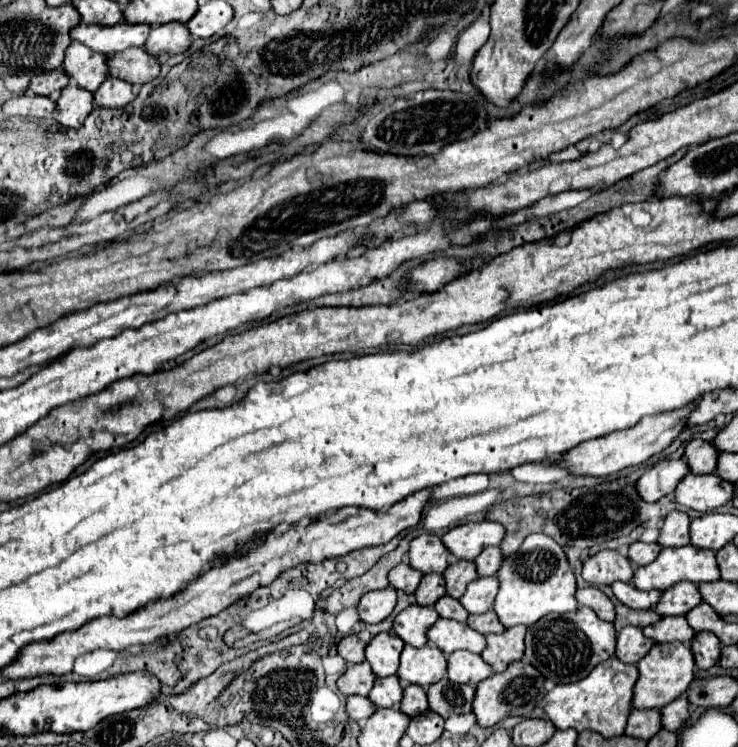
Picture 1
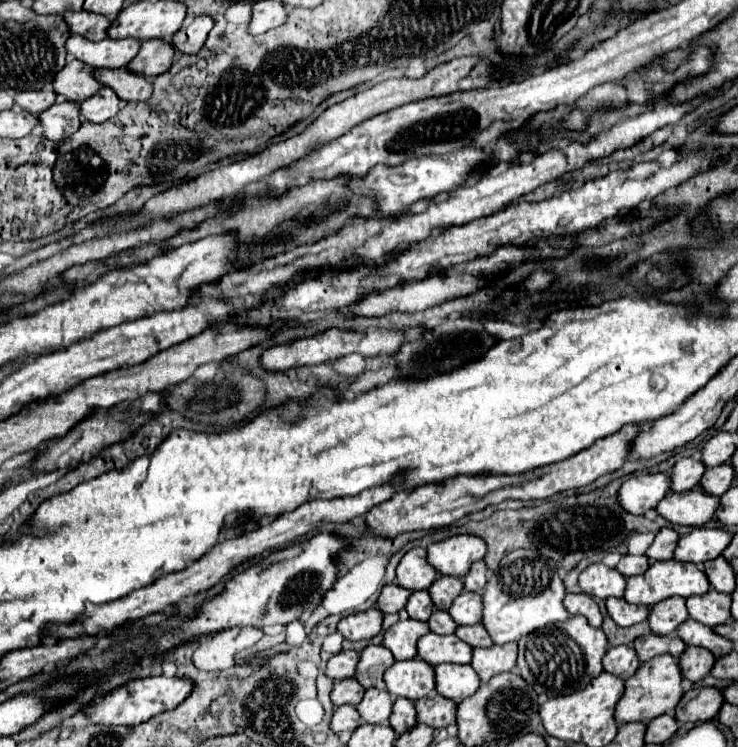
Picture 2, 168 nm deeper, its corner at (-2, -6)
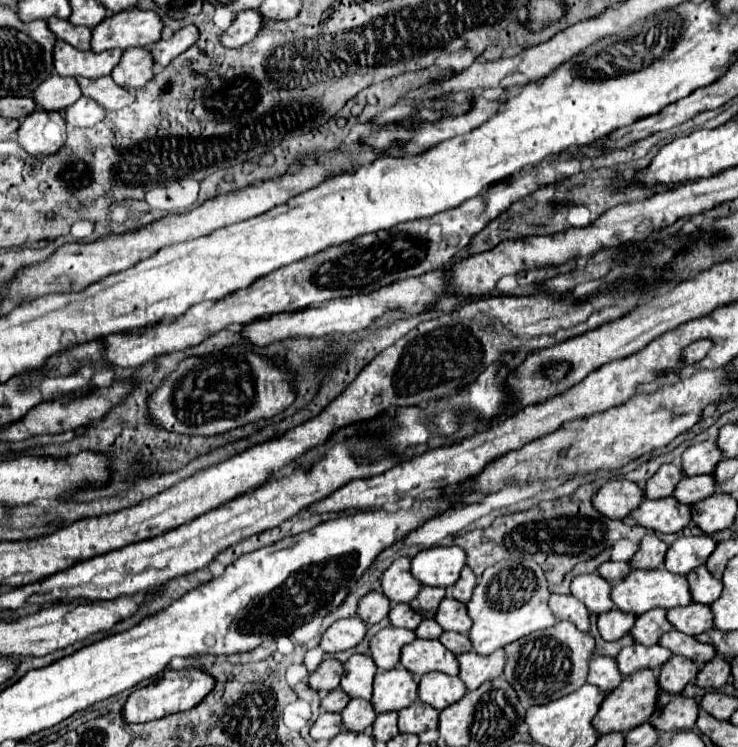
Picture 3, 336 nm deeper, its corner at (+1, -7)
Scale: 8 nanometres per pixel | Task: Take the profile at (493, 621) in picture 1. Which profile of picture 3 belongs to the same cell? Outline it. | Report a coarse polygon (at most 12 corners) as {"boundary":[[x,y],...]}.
{"boundary":[[443,631],[439,641],[455,655],[473,649],[469,635]]}

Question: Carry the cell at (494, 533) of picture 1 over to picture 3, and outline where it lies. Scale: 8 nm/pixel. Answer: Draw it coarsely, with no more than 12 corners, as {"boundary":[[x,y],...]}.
{"boundary":[[431,547],[411,573],[431,587],[451,587],[465,567],[461,547]]}

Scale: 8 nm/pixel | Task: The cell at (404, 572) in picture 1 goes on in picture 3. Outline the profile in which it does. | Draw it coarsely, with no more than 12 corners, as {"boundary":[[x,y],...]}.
{"boundary":[[371,591],[359,603],[359,617],[375,625],[391,611],[387,595]]}

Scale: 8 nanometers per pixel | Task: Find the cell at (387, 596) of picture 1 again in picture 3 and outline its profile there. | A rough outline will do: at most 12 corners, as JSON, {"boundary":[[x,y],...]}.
{"boundary":[[359,617],[335,621],[321,639],[327,653],[355,647],[367,633]]}

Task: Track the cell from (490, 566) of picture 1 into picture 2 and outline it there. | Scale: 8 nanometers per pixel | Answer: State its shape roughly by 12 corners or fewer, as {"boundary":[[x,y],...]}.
{"boundary":[[474,562],[464,578],[464,590],[482,594],[486,564]]}

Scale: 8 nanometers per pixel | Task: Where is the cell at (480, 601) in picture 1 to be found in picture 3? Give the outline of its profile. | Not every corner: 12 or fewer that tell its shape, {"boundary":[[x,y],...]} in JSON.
{"boundary":[[453,597],[441,601],[435,621],[445,631],[469,633],[467,607]]}

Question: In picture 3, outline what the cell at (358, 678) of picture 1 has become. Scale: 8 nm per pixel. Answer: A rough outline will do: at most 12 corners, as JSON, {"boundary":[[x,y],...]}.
{"boundary":[[333,689],[321,699],[325,711],[343,711],[349,695]]}

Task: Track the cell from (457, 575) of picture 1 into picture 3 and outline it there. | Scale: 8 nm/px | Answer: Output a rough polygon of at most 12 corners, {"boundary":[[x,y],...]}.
{"boundary":[[423,585],[409,603],[423,617],[435,617],[443,587]]}

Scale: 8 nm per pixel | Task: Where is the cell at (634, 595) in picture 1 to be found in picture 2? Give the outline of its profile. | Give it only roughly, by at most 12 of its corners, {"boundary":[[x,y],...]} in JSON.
{"boundary":[[608,598],[606,610],[618,626],[634,626],[648,618],[646,606]]}

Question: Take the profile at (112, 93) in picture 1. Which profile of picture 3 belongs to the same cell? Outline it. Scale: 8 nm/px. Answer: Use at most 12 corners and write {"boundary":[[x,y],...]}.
{"boundary":[[81,97],[63,111],[67,125],[93,127],[105,109]]}

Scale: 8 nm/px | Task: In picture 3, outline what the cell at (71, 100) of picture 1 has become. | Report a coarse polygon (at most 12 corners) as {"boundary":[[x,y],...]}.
{"boundary":[[39,109],[21,121],[19,145],[53,155],[67,139],[61,113]]}

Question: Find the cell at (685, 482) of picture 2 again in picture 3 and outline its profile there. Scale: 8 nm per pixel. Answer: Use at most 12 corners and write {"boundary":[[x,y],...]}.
{"boundary":[[669,463],[647,481],[645,497],[673,495],[683,469]]}

